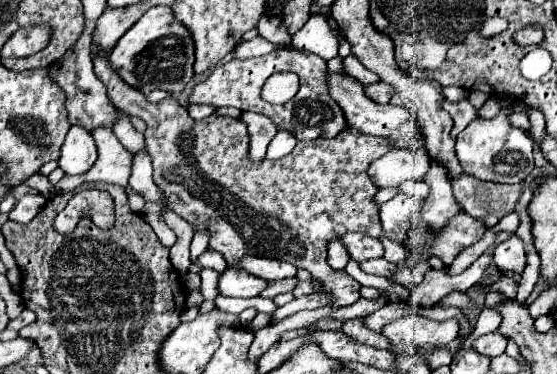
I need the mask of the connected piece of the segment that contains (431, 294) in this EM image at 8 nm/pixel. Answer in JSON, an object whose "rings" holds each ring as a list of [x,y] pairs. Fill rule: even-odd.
{"rings":[[[499,231],[495,243],[489,245],[487,251],[461,275],[447,275],[447,273],[441,273],[441,271],[429,271],[425,275],[423,285],[417,291],[409,292],[409,299],[422,307],[431,307],[431,305],[437,305],[445,295],[449,295],[453,291],[469,291],[485,275],[485,269],[493,263],[495,247],[499,243],[507,241],[509,237],[511,237],[511,233]]]}

